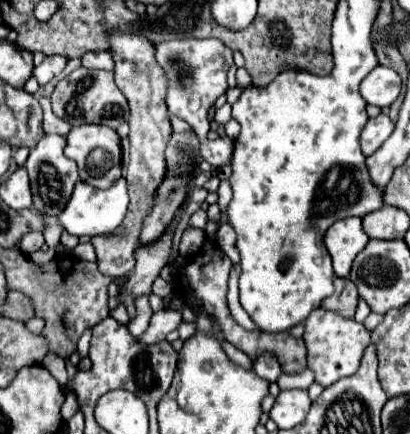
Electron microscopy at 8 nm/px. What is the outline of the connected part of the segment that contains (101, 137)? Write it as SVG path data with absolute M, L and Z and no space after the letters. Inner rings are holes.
M92 123L73 126L67 135L65 155L79 165L79 175L85 183L95 185L95 187L109 187L115 181L97 181L97 179L117 177L115 169L121 169L121 137L117 135L115 129L109 129L106 125ZM97 147L109 151L111 167L107 169L105 175L93 177L87 169L87 159L89 159L89 153Z

